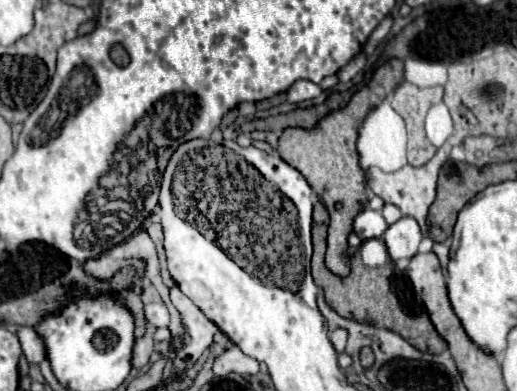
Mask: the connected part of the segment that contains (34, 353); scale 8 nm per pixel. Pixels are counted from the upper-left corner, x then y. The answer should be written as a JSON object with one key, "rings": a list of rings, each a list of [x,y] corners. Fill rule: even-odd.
{"rings":[[[20,327],[16,335],[18,335],[18,339],[20,339],[22,353],[24,353],[26,361],[38,365],[38,363],[46,357],[46,351],[44,351],[44,343],[42,343],[42,339],[36,335],[36,331],[34,331],[32,327]]]}

